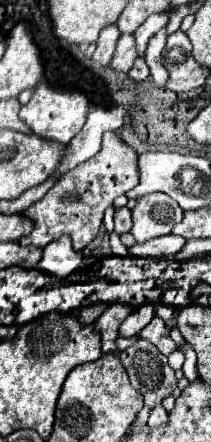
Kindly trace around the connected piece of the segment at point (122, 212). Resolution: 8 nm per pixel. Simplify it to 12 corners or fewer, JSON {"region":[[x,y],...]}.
{"region":[[129,207],[115,211],[115,231],[127,233],[131,229]]}

